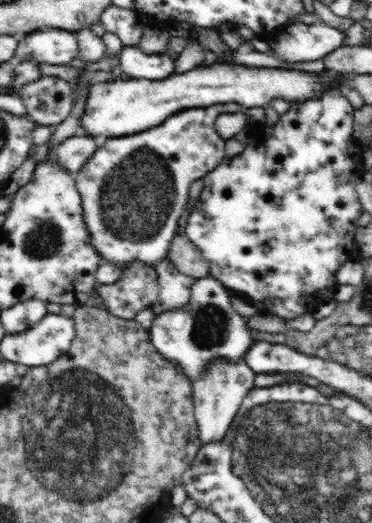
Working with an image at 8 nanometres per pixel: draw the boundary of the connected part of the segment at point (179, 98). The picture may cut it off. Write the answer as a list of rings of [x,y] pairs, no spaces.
[[[218,61],[210,66],[177,72],[161,80],[121,78],[99,82],[91,85],[88,92],[81,128],[85,130],[85,135],[101,140],[144,132],[145,129],[161,125],[162,121],[174,113],[194,106],[205,108],[221,103],[238,103],[243,108],[264,108],[275,99],[285,99],[290,104],[293,101],[299,103],[329,89],[346,91],[345,85],[337,82],[337,77],[341,77],[341,73],[327,69],[313,74],[303,70],[251,68]]]

